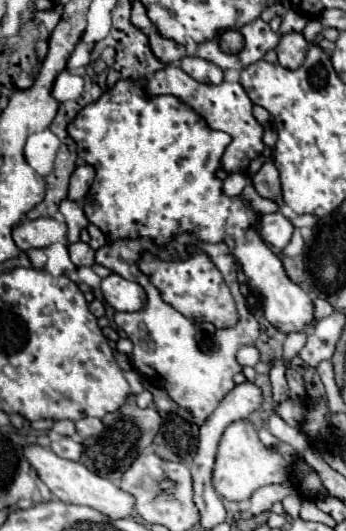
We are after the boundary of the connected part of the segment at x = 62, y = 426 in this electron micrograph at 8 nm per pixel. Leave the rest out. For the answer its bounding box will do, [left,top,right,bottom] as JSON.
[51,420,75,436]

